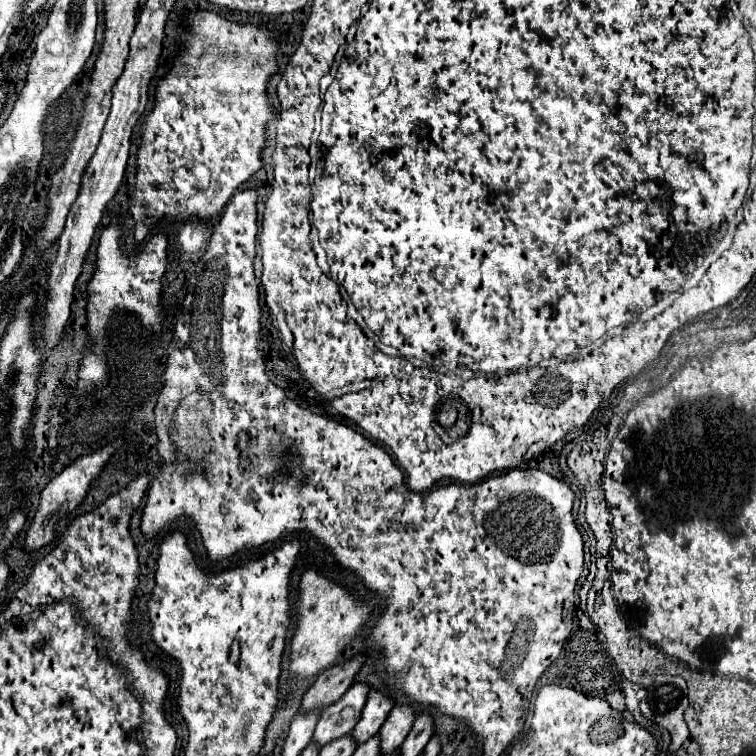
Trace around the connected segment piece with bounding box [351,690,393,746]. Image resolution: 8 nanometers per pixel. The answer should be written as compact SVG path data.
M379 690L369 692L361 720L357 722L357 726L351 732L351 738L357 742L357 746L365 744L369 738L377 736L381 724L385 722L385 716L391 712L391 708L393 708L393 702L383 692L379 692Z

